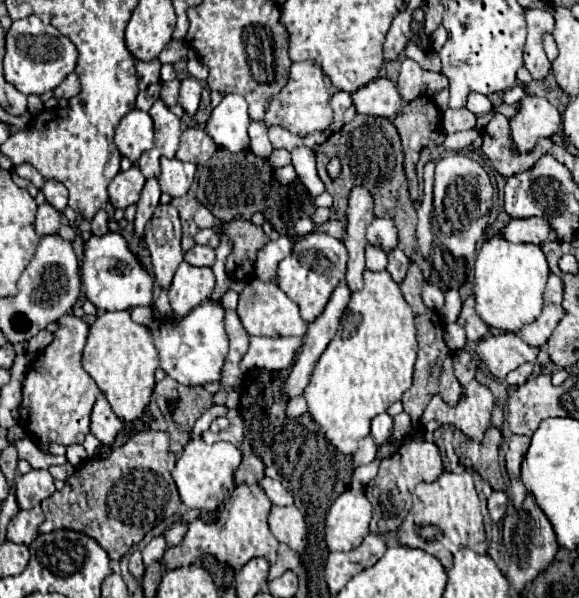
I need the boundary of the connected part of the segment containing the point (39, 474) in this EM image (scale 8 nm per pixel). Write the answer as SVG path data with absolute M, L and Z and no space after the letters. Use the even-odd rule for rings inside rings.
M31 470L15 482L15 498L21 510L39 506L45 498L55 492L53 476L47 470Z

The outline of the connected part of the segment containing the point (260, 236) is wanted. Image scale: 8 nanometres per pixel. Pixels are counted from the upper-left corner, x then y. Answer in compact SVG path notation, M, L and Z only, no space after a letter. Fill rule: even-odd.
M231 220L225 222L223 228L233 240L233 252L225 262L225 272L231 280L251 280L255 278L255 262L257 252L269 242L267 234L261 226L255 226L247 220Z

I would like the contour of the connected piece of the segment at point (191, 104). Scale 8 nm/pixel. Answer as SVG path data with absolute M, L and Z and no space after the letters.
M187 76L181 80L181 88L179 88L179 102L185 108L185 112L189 116L193 116L199 108L199 100L201 100L201 84L199 80L195 80L193 76Z

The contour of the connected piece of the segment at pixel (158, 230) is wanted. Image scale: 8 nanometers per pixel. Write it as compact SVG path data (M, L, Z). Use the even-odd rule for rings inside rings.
M159 204L151 218L151 238L145 238L159 288L169 288L177 266L183 262L179 214L171 204Z

